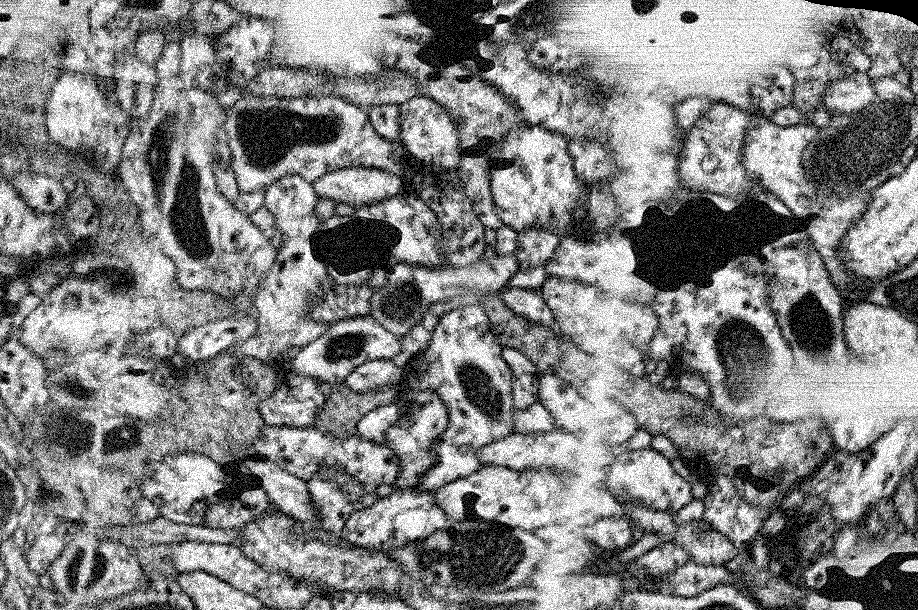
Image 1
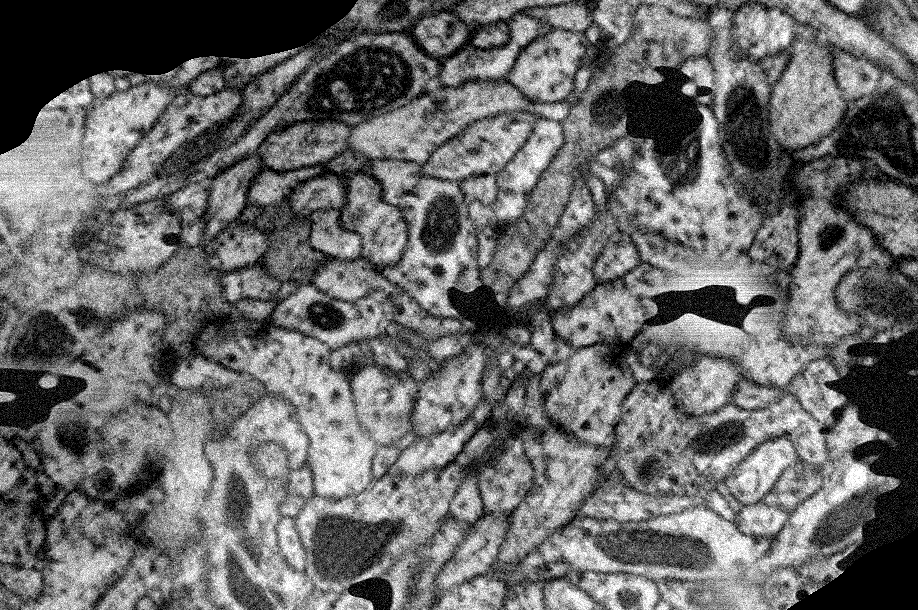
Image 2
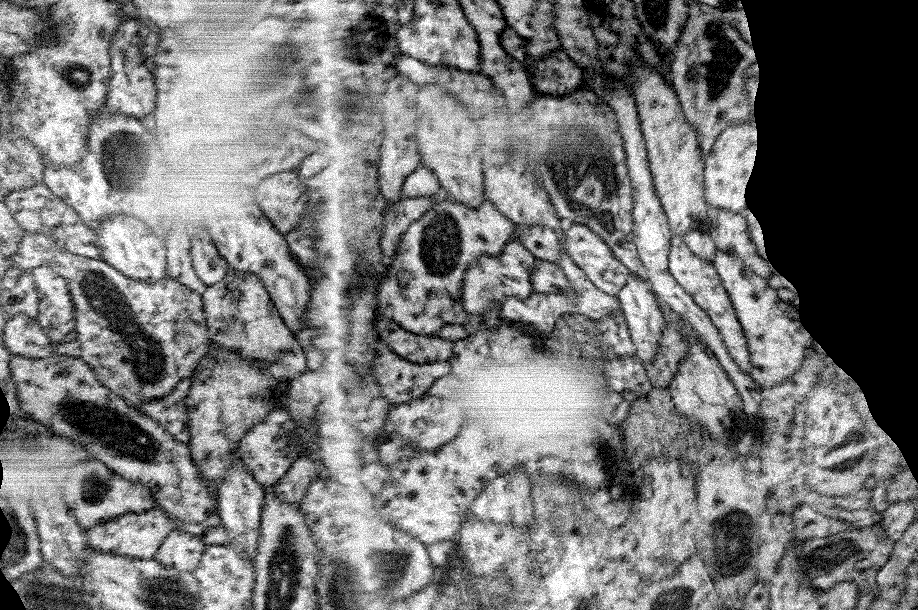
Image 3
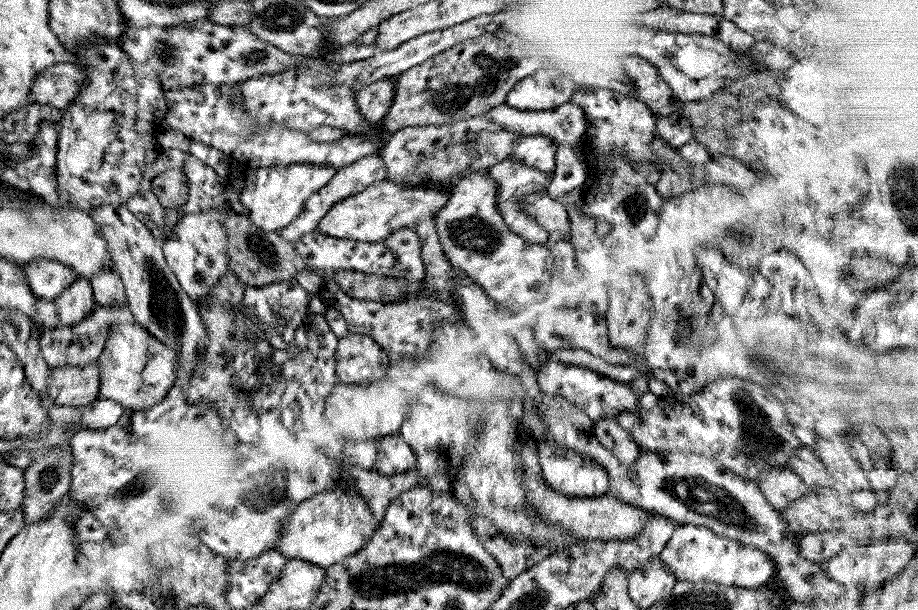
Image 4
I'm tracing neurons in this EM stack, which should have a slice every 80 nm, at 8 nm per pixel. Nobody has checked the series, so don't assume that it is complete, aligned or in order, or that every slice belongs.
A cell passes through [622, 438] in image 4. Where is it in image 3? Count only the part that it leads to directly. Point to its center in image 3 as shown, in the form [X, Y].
[289, 489]

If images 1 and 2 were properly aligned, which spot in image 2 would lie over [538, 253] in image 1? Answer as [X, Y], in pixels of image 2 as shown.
[563, 343]

